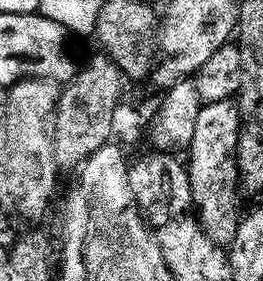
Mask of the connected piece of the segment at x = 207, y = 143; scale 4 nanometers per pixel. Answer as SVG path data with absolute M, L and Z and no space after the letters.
M232 99L205 103L195 122L194 137L186 149L186 166L192 206L201 229L218 246L227 248L238 233L242 218L242 190L236 174L236 146L240 133L240 110Z

